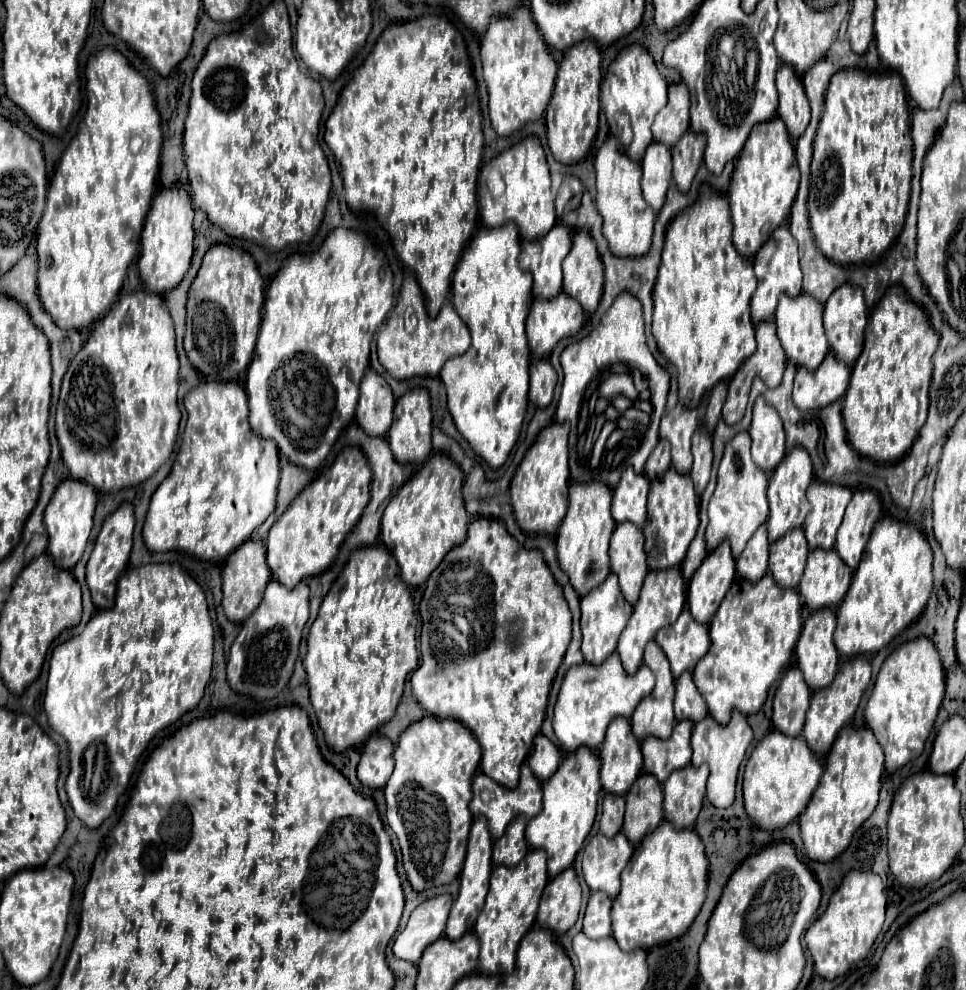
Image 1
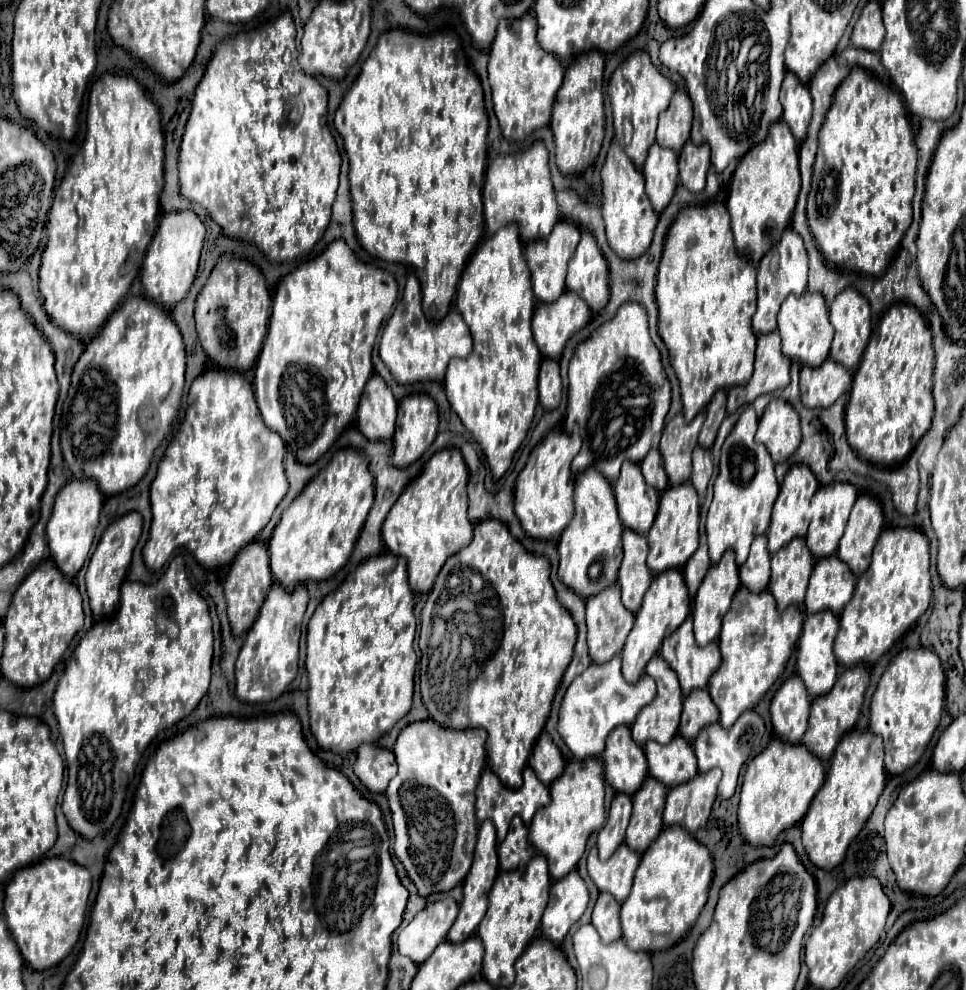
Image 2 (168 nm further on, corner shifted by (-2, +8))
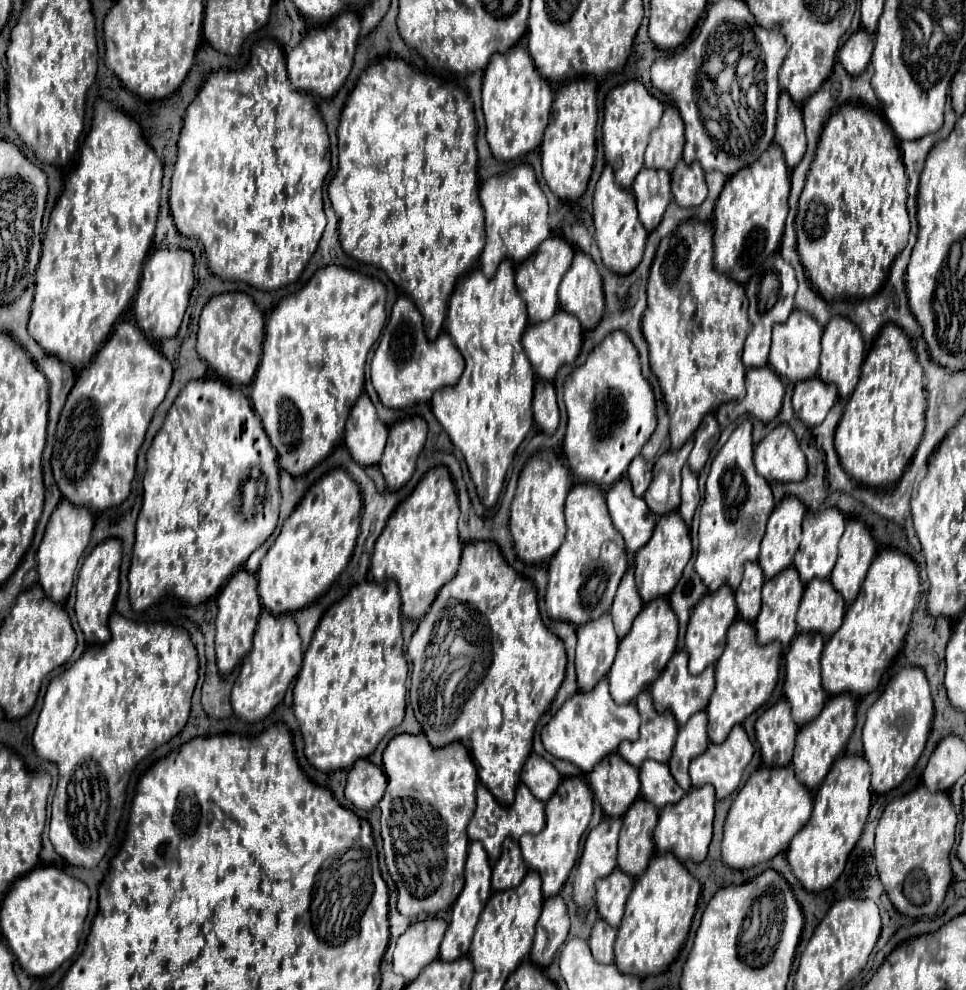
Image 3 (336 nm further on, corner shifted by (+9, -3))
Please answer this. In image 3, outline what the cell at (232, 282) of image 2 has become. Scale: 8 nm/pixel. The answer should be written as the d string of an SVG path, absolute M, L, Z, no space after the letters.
M222 293L206 301L198 321L196 351L214 373L230 385L248 385L262 355L264 315L248 295Z

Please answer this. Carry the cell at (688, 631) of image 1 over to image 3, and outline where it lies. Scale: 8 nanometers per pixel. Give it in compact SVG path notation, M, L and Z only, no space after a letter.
M676 651L672 655L672 659L668 661L668 667L660 673L660 677L650 687L650 693L652 693L652 699L654 699L656 707L658 709L668 707L674 713L678 725L684 725L694 713L706 709L712 691L714 691L714 667L712 665L706 667L698 677L690 675L688 673L688 653L686 651Z

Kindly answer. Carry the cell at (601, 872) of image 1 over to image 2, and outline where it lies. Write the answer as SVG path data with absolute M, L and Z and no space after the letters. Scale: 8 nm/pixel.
M621 844L607 862L601 862L597 856L597 850L591 850L587 858L587 868L595 886L601 892L613 894L615 900L623 904L623 900L627 900L631 892L631 884L633 884L633 876L635 876L635 868L639 866L639 860L641 856L637 852L631 852L627 844Z

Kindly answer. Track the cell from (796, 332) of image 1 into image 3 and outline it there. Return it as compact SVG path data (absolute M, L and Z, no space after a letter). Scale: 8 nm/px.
M794 309L786 323L778 323L772 329L772 347L768 357L770 367L790 381L804 381L814 377L820 365L820 337L822 327L816 323L816 319L812 319L812 315L804 311Z

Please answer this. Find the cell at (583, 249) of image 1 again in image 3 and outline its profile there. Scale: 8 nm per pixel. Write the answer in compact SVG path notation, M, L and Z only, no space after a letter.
M576 251L570 269L560 283L560 307L572 311L584 329L596 327L604 315L604 293L602 279L596 263L582 251Z

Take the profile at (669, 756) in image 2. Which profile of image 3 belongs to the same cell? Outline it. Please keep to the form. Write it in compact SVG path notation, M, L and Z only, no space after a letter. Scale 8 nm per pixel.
M648 761L640 767L640 793L656 807L664 807L668 803L678 803L684 789L676 783L666 763Z

